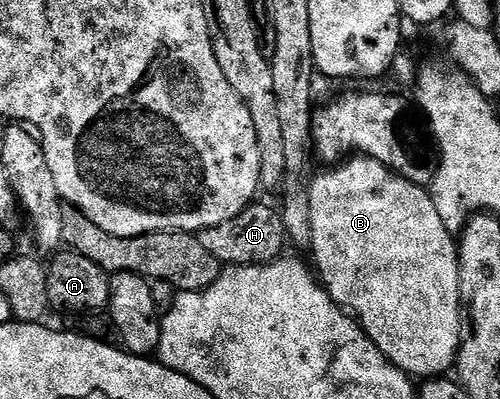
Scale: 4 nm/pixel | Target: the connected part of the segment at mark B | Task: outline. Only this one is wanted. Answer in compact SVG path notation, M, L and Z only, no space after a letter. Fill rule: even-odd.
M352 157L317 177L308 187L310 197L310 225L312 226L312 246L310 254L316 258L314 262L318 278L325 291L339 307L351 313L356 322L374 341L374 345L398 370L409 377L440 377L451 372L456 366L456 356L460 354L462 338L462 308L460 306L460 253L453 232L442 225L442 217L438 217L438 209L434 209L431 194L425 188L406 181L401 175L394 174L384 163L367 157Z

